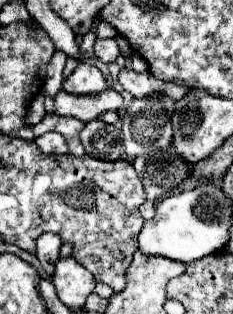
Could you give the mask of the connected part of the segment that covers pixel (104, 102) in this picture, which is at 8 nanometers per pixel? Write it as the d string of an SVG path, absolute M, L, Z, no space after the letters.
M108 89L98 95L70 95L60 91L56 95L54 113L64 117L76 117L84 123L98 119L106 111L120 111L122 109L122 95L114 89Z

